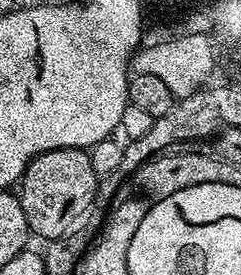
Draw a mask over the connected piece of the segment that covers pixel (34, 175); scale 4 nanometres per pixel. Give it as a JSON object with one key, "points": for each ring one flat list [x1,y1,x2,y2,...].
{"points":[[61,147,35,157,20,180,22,208,31,232,50,240,67,232,72,223,84,213,84,209,92,205,99,180,96,169,92,169,89,150]]}

